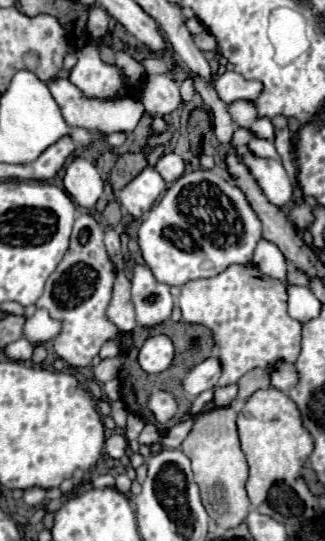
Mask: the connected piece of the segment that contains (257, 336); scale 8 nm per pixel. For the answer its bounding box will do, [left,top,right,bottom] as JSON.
[180,264,302,386]

